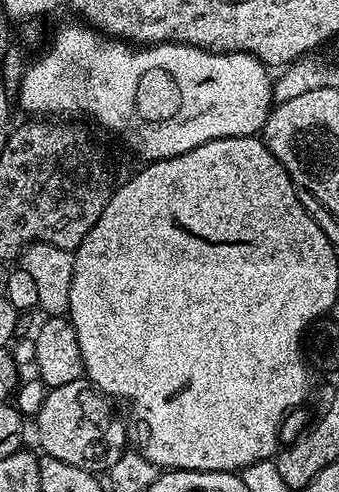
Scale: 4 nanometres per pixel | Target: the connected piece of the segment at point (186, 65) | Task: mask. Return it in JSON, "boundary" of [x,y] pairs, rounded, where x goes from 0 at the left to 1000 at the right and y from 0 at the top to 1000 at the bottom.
{"boundary":[[[251,47],[183,49],[159,65],[147,81],[147,98],[136,98],[100,124],[94,120],[74,132],[68,163],[59,167],[47,193],[47,211],[71,226],[88,228],[100,240],[242,240],[230,236],[268,236],[301,260],[339,268],[354,283],[407,317],[422,317],[422,327],[493,325],[519,321],[531,313],[555,313],[555,305],[578,305],[602,289],[625,289],[649,280],[696,280],[699,276],[761,276],[785,254],[785,238],[796,234],[808,201],[808,173],[802,154],[794,154],[788,132],[758,122],[729,106],[617,106],[599,98],[572,98],[563,89],[448,89],[440,93],[386,93],[357,77],[304,69],[274,53]]]}

